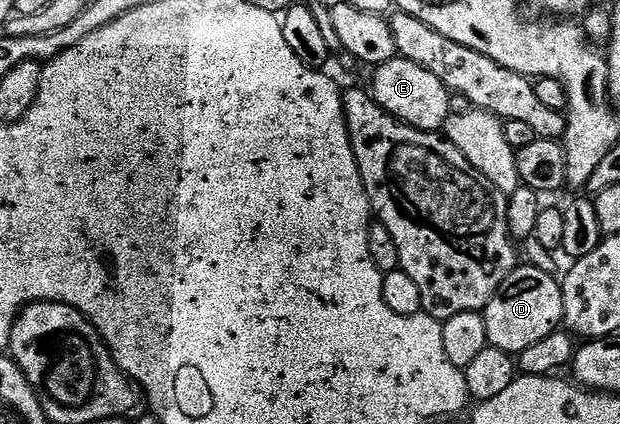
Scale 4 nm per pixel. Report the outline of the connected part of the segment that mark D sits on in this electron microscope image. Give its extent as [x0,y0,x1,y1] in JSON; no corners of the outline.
[484,266,564,354]

